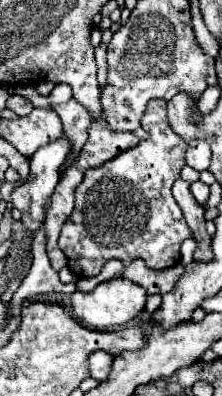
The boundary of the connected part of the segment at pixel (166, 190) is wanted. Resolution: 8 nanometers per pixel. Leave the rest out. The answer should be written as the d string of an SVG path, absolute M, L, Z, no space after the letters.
M166 100L148 102L146 112L142 116L142 128L148 130L150 134L146 140L140 140L138 146L122 152L110 162L94 170L88 170L84 174L82 184L76 188L76 206L72 216L62 228L60 248L68 258L70 270L80 278L96 276L100 268L112 258L118 258L124 264L130 264L132 260L142 258L148 268L156 268L156 270L172 268L180 262L182 240L192 236L190 228L186 226L186 220L182 218L182 210L178 210L178 204L172 198L172 184L186 164L184 162L186 142L178 134L174 134L174 130L168 124Z

